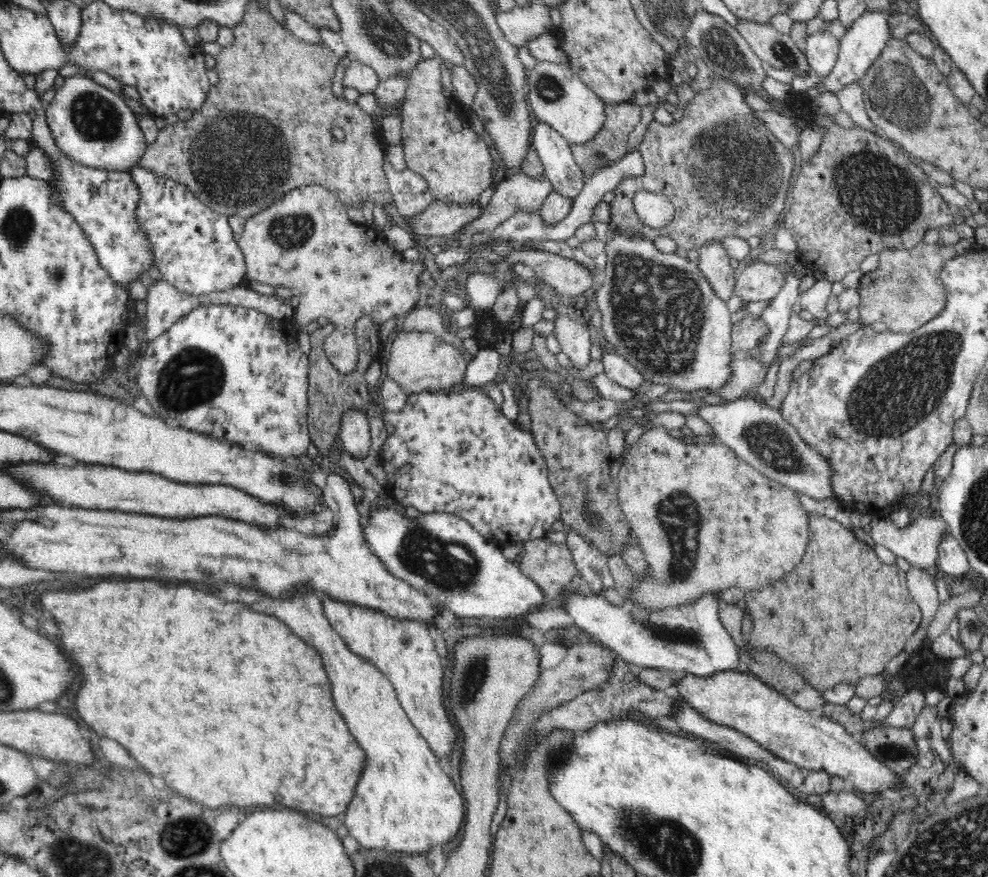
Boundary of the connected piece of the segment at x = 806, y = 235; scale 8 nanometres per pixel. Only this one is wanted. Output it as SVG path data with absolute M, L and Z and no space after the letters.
M795 95L787 103L787 113L800 117L808 125L813 123L825 128L820 148L809 162L803 164L796 176L790 211L784 214L782 221L797 242L801 261L810 270L824 272L824 278L831 283L842 282L848 272L860 268L867 256L890 248L910 250L923 240L926 230L952 225L956 212L936 191L925 168L920 167L908 154L899 152L885 135L858 126L840 127L831 116L816 117L811 110L811 102L796 100Z

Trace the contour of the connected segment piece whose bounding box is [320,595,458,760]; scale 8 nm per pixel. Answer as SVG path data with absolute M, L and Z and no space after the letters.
M328 595L320 597L324 614L348 648L374 664L388 677L408 718L426 739L438 760L449 756L458 736L450 719L446 717L448 712L442 706L444 666L434 649L435 640L431 637L428 625L414 619L400 621L376 609L332 599Z

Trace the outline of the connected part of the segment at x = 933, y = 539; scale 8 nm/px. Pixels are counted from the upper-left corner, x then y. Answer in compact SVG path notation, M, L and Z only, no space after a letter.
M917 515L904 528L898 528L889 516L873 518L869 525L872 526L870 535L876 545L888 548L896 557L903 558L910 565L916 566L916 568L927 570L935 569L940 539L944 538L946 532L949 532L948 526L946 526L940 515L931 518L923 518Z

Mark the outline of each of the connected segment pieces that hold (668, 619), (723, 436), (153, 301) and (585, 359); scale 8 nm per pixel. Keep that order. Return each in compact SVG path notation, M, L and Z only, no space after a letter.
M580 591L573 592L572 596L563 597L562 593L561 599L565 602L565 609L567 614L569 614L573 619L575 624L577 624L583 632L587 632L592 640L596 640L607 647L610 647L613 652L615 652L620 659L626 661L628 664L632 663L640 667L664 669L666 671L677 672L679 674L692 674L697 677L709 677L714 672L720 671L731 671L732 669L737 669L739 664L739 650L736 648L736 644L732 641L732 637L726 630L726 627L722 624L719 617L718 606L719 606L719 595L703 595L700 599L692 602L692 604L684 604L684 606L678 606L678 608L664 608L664 610L648 610L639 604L635 604L634 601L625 600L622 605L615 606L611 604L608 600L600 595L594 593L582 594Z
M753 395L747 398L708 404L696 410L714 432L717 441L730 447L740 459L752 465L764 476L777 480L780 484L801 492L815 501L834 499L834 489L830 483L832 467L820 451L810 447L798 434L796 427L784 419L779 409L770 406L766 400Z
M164 278L153 280L148 286L145 301L144 330L150 340L164 334L179 318L206 303L204 296L179 291Z
M558 312L552 333L560 343L560 350L578 369L586 370L591 361L590 347L594 344L590 341L588 326L570 317Z

